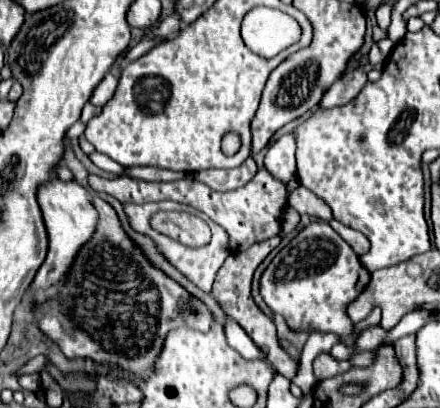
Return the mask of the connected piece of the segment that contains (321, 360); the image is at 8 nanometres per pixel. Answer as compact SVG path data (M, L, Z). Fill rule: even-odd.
M320 353L316 359L314 359L314 375L316 379L326 379L326 377L334 377L338 373L344 373L346 369L350 369L350 361L338 361L334 359L330 353Z

